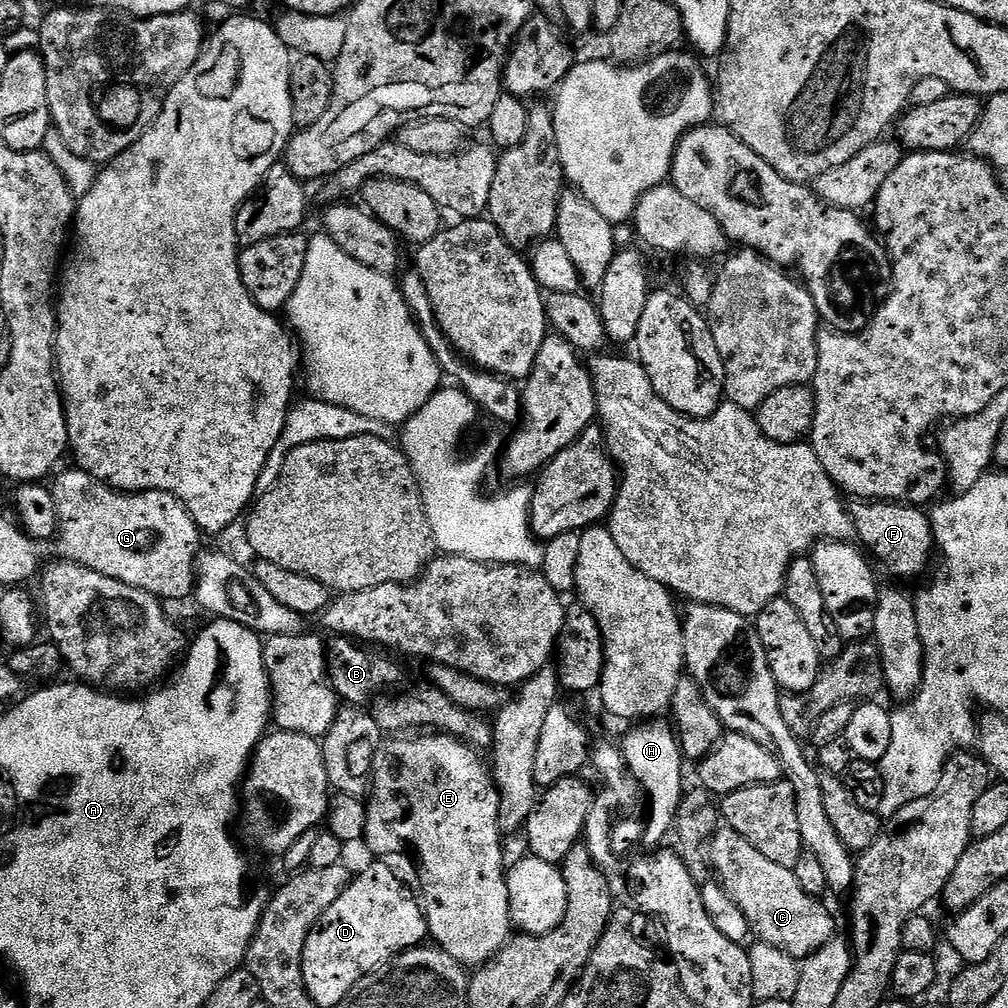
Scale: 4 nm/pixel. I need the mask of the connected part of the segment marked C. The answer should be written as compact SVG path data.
M731 830L719 831L712 837L706 855L727 899L740 908L761 943L777 948L785 957L793 956L796 962L803 962L833 939L831 918L824 913L819 899L803 892L801 877L793 869L772 862L750 841Z

